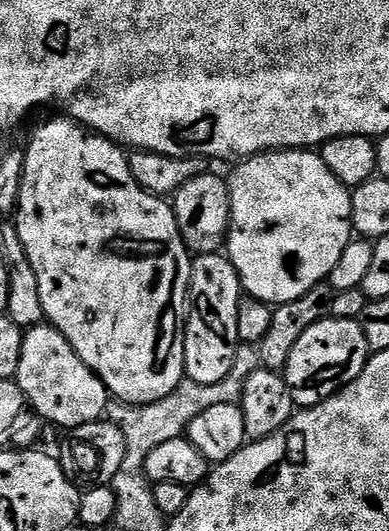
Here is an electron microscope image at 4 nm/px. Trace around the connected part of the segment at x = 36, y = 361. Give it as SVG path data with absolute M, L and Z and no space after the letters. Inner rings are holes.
M49 324L26 330L16 381L33 411L54 427L66 426L65 429L71 431L77 426L97 422L105 415L108 405L106 386L92 372L92 368L76 356L72 344L68 344L64 335Z

